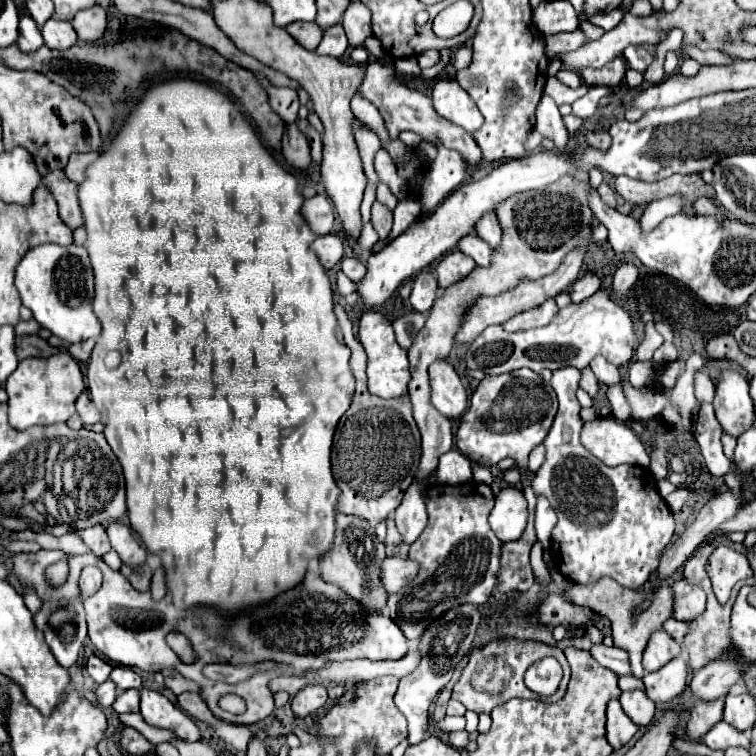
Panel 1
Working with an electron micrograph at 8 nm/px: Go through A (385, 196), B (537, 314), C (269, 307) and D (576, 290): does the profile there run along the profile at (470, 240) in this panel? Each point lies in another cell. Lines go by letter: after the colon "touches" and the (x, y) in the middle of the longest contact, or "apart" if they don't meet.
A: apart
B: apart
C: apart
D: apart

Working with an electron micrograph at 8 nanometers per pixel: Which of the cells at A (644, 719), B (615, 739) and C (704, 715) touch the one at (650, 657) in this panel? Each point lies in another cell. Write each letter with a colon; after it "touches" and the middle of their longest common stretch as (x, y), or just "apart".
A: apart
B: apart
C: apart

